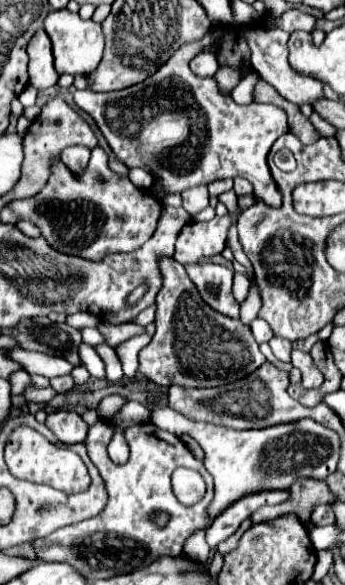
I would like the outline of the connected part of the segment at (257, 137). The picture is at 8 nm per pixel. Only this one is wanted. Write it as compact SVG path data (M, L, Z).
M212 26L208 33L196 41L182 45L152 77L148 77L144 83L136 83L132 87L110 91L110 93L96 93L92 89L76 91L74 101L80 109L84 109L88 115L94 117L96 125L100 127L102 135L110 143L112 151L118 155L122 163L128 167L144 167L150 169L152 175L160 181L160 187L152 187L152 195L158 199L164 199L172 193L182 193L196 185L208 185L216 179L226 177L244 177L254 185L254 195L260 197L270 207L282 207L282 193L276 185L276 181L270 175L270 167L266 163L268 151L272 143L288 131L288 117L286 111L276 105L266 103L250 103L250 105L236 105L230 95L224 95L218 91L218 85L212 77L200 79L196 77L188 63L206 47L216 43L220 39L222 31L217 26Z

